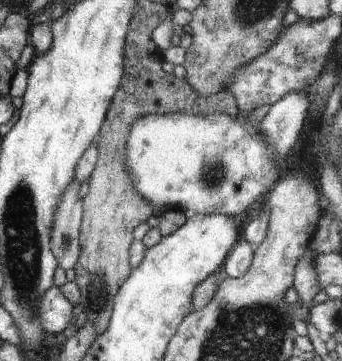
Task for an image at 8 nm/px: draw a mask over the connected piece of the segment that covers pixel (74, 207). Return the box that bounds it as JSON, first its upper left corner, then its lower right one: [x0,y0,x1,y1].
[50,177,83,271]

